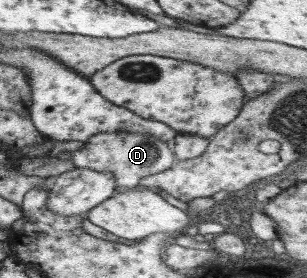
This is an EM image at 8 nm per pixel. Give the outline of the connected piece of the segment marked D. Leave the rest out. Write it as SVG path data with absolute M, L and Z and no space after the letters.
M125 130L122 132L99 132L86 139L80 149L71 152L71 161L78 168L90 168L96 172L109 172L114 177L115 186L130 189L138 185L141 178L162 172L173 165L176 158L171 151L170 145L171 143L154 139L148 134L134 134Z

